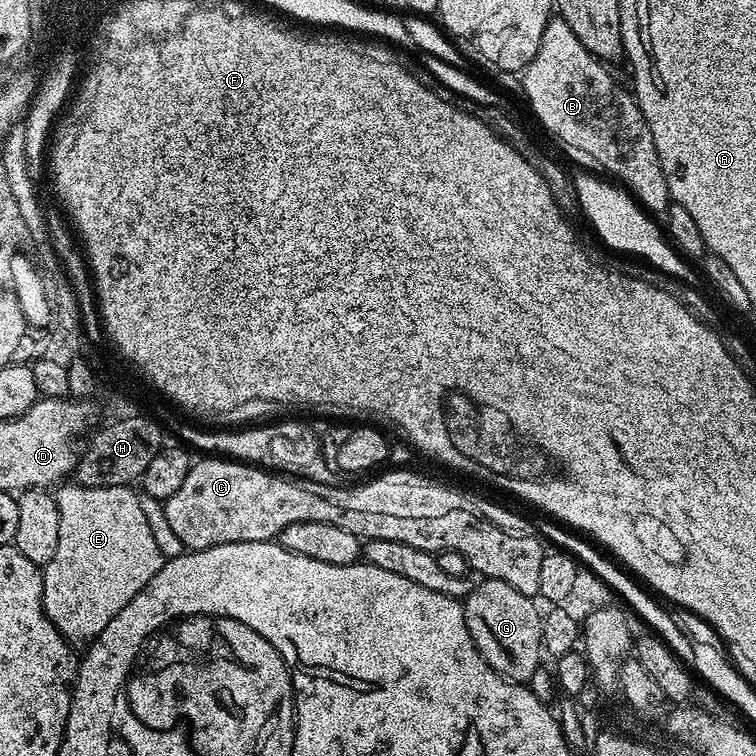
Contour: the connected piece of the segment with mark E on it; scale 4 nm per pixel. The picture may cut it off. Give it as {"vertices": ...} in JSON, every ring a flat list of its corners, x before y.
{"vertices":[[68,483,59,489,61,492,55,493,58,502,58,551,42,568,44,612,69,644,87,646,98,634,102,634,102,630,106,630,114,614,118,614,118,610,122,610,122,606,126,606,126,602,130,602,134,594,138,594,138,590,142,590,146,582,158,574,166,556,160,553,156,532,140,505,141,497,136,497,131,487,83,488,81,484]]}

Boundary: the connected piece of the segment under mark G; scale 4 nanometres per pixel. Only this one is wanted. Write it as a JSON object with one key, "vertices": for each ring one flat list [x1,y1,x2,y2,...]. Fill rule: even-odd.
{"vertices":[[484,578,479,583,473,587,472,593,462,600,470,638,475,642,482,658,486,658,486,662,498,675,513,682,528,682,531,675,542,666,540,656,542,657,543,622,541,610,539,612,536,609,537,601,522,594,522,590,514,590,510,582]]}

